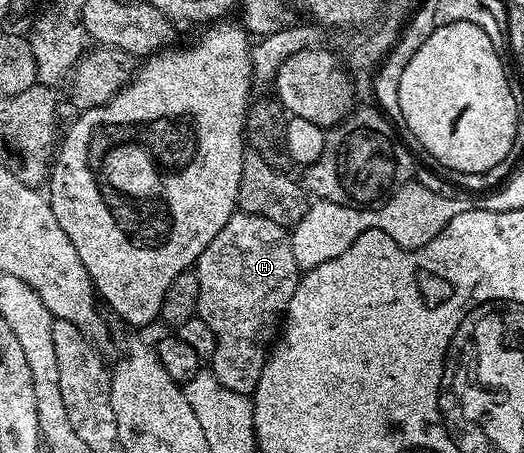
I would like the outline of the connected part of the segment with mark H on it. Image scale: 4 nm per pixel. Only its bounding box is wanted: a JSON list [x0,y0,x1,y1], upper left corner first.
[194,214,302,395]

